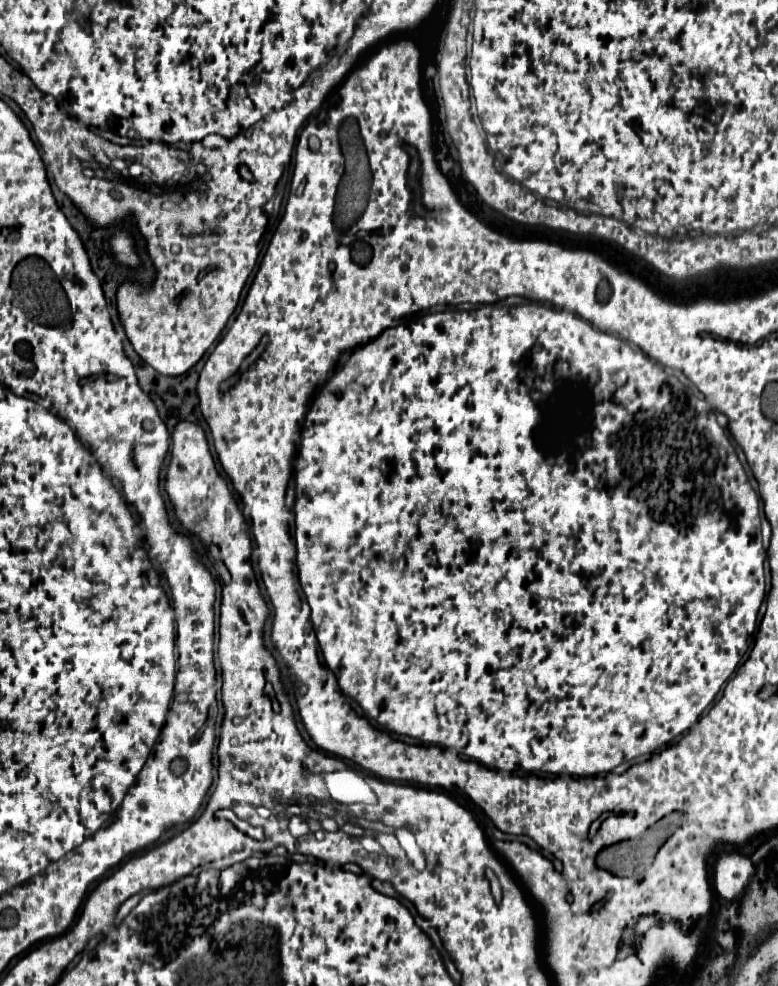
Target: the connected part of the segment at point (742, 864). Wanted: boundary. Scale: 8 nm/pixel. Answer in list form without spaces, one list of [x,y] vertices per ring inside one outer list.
[[[738,852],[720,854],[712,866],[712,884],[716,892],[726,900],[736,900],[750,878],[754,876],[754,864]]]

